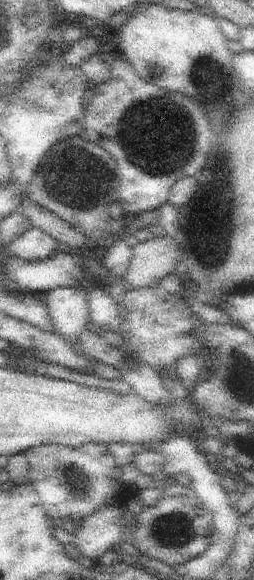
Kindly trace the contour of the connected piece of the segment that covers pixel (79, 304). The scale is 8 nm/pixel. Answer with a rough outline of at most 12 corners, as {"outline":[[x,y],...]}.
{"outline":[[67,285],[45,299],[57,334],[77,347],[91,320],[88,292]]}

